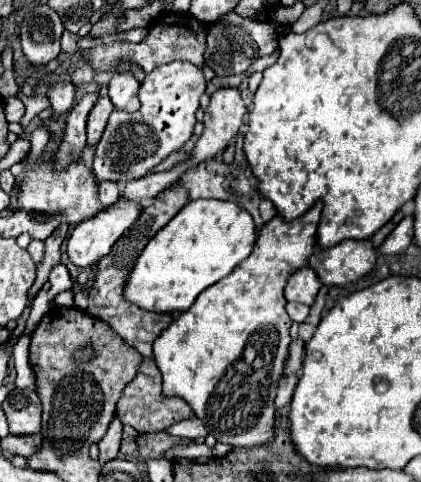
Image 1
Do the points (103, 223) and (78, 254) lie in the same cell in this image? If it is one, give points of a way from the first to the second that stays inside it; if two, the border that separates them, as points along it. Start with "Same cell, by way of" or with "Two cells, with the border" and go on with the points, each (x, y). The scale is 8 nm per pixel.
Same cell, by way of (89, 257), (77, 260)

